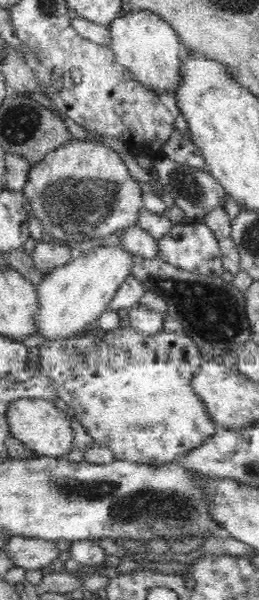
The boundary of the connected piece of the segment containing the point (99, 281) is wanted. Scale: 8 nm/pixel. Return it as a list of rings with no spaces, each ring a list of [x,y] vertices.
[[[122,244],[98,245],[77,254],[70,263],[45,275],[36,286],[40,298],[38,334],[46,340],[74,337],[75,333],[96,321],[114,299],[136,267],[136,255]]]

